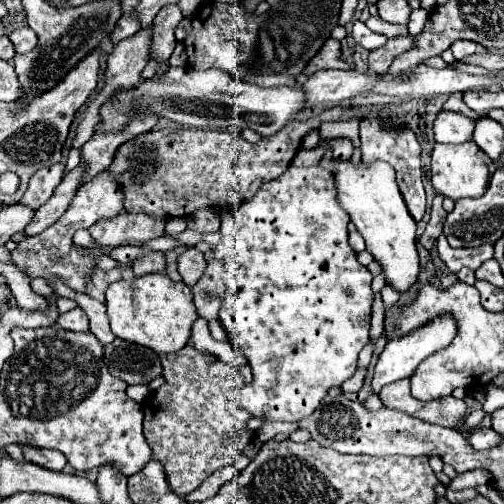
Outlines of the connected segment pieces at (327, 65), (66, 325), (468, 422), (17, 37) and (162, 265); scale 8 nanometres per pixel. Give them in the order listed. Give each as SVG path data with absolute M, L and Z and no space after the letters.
M328 39L324 49L308 63L308 69L304 69L304 75L314 75L320 69L354 69L354 65L342 61L342 43L336 39Z
M76 307L68 313L60 313L56 323L68 331L88 331L88 317L80 307Z
M476 409L472 411L464 421L464 424L459 428L462 433L471 431L475 426L479 425L486 413L482 409Z
M22 27L22 29L16 29L10 33L10 41L12 41L16 53L28 53L30 49L36 47L38 37L36 37L36 33L32 33L30 27Z
M146 251L144 257L136 259L132 263L134 275L148 275L148 273L164 273L166 269L166 261L164 261L164 253L162 251Z

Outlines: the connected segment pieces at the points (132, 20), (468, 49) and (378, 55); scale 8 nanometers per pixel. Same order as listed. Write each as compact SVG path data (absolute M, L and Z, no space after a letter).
M134 13L124 15L124 17L118 21L118 27L114 29L114 33L110 35L110 41L116 45L116 43L120 43L122 39L132 37L138 29L140 29L140 23L136 21L136 15L134 15Z
M456 41L450 49L454 51L454 57L456 57L456 59L464 59L464 57L476 53L476 47L478 47L478 45L476 45L474 41Z
M406 35L406 37L394 37L394 39L388 39L382 47L370 51L370 57L368 57L368 67L372 73L386 73L392 65L392 61L408 51L408 47L412 47L412 41L414 37L412 35Z

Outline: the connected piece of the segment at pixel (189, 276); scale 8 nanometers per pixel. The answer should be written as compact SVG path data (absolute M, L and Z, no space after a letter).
M196 247L186 249L184 253L180 253L180 257L178 257L178 273L180 273L182 281L188 287L194 287L198 283L204 269L206 269L206 259Z

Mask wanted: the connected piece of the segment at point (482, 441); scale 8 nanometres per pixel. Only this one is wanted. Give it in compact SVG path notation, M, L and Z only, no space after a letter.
M478 429L478 431L472 431L468 437L468 443L474 451L492 449L498 445L498 441L500 441L500 435L496 435L494 429Z

